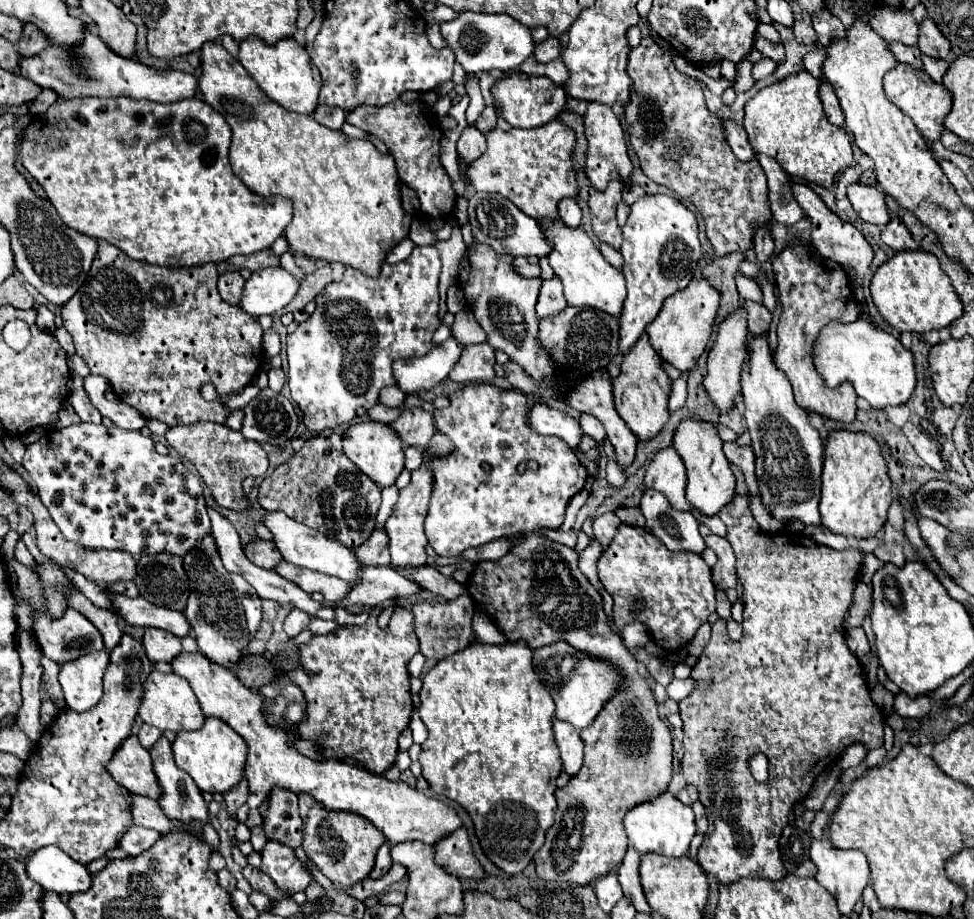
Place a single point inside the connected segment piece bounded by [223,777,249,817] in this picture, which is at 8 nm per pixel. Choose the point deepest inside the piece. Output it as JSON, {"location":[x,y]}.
{"location":[234,798]}

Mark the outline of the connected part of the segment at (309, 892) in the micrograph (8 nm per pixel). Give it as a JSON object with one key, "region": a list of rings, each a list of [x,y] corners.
{"region":[[[313,877],[313,879],[311,879],[311,883],[307,885],[305,895],[307,895],[307,901],[309,901],[309,903],[313,903],[313,901],[317,901],[319,897],[323,897],[323,895],[325,895],[323,887],[321,887],[321,885],[315,881],[315,877]]]}

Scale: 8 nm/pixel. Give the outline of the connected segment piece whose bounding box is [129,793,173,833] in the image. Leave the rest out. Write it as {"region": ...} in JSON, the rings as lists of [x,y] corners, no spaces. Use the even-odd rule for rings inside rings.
{"region":[[[129,793],[129,801],[131,801],[131,815],[133,815],[133,825],[143,825],[149,829],[155,829],[159,833],[165,833],[173,827],[173,823],[161,813],[159,803],[155,799],[137,795],[137,793]]]}

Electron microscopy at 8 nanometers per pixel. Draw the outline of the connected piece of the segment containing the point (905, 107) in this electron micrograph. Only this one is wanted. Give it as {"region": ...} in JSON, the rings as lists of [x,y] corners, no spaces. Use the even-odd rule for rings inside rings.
{"region":[[[897,65],[895,69],[891,69],[891,73],[885,75],[883,87],[885,87],[887,99],[913,119],[917,131],[923,135],[927,143],[935,143],[941,139],[943,119],[951,111],[951,95],[943,85],[935,83],[923,69],[911,69],[907,65]]]}

